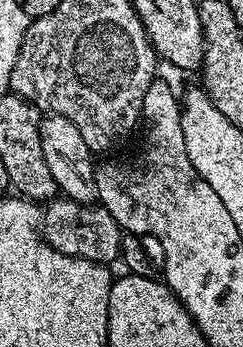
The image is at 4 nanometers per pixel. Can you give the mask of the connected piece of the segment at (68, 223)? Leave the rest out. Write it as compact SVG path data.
M56 198L43 208L41 225L43 240L66 256L76 256L94 264L111 266L120 259L123 251L124 231L119 223L101 206L95 204L78 204L76 200Z

